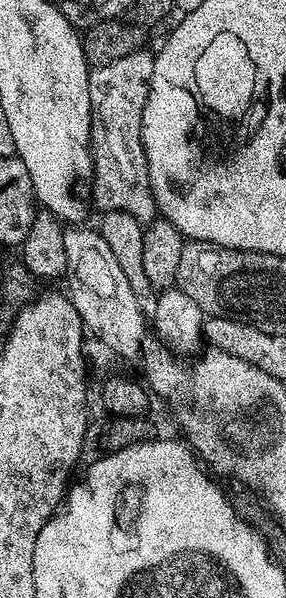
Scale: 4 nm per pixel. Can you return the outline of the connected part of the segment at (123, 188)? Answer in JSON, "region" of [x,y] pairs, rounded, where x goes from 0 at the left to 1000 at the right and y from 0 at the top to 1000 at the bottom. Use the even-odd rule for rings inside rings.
{"region":[[[517,80],[472,85],[458,92],[430,92],[430,99],[402,99],[371,109],[332,109],[311,119],[311,157],[318,159],[318,226],[311,227],[311,249],[325,254],[325,306],[318,311],[318,336],[343,343],[343,351],[430,353],[444,360],[458,360],[458,366],[472,366],[497,380],[552,368],[556,358],[549,341],[535,331],[535,314],[528,313],[528,299],[521,298],[521,274],[514,273],[514,259],[500,246],[500,232],[493,231],[493,194],[500,192],[500,179],[514,172],[514,159],[521,157],[521,140],[528,139],[528,125],[535,124],[535,97],[538,90]]]}

